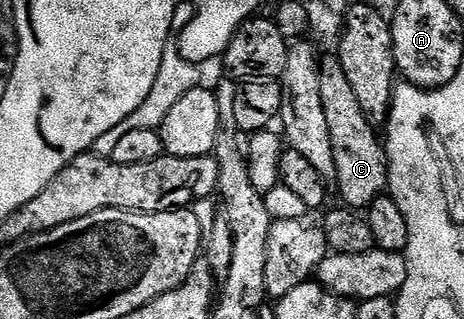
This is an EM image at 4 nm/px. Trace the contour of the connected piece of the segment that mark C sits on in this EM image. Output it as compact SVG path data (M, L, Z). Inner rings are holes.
M339 57L324 58L320 64L320 83L322 84L322 112L326 112L326 124L330 128L330 148L334 148L334 168L336 177L334 185L340 189L340 198L345 207L366 208L374 199L381 197L388 189L388 151L377 131L362 116L362 108L354 96L354 87L342 70Z

